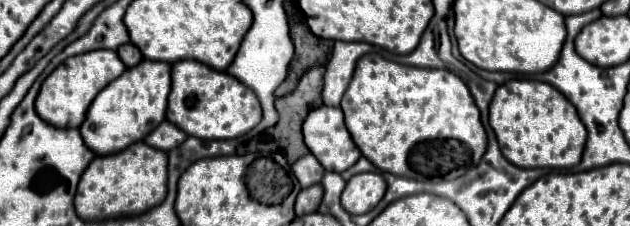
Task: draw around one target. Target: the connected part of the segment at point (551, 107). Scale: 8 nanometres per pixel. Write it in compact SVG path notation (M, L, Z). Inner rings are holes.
M511 79L497 87L491 101L489 123L497 135L501 153L517 167L569 169L581 161L587 129L577 109L553 85L535 79Z

